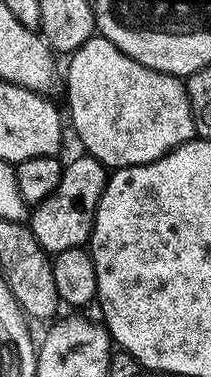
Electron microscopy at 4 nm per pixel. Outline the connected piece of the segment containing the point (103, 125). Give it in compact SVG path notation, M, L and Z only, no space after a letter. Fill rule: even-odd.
M100 33L84 41L84 45L80 45L69 59L70 64L64 67L66 101L70 105L69 126L70 123L74 126L74 131L82 142L81 150L94 159L99 159L107 169L151 163L195 138L190 98L185 82L179 76L166 75L163 71L153 71L140 65L140 61L128 57L112 40Z

